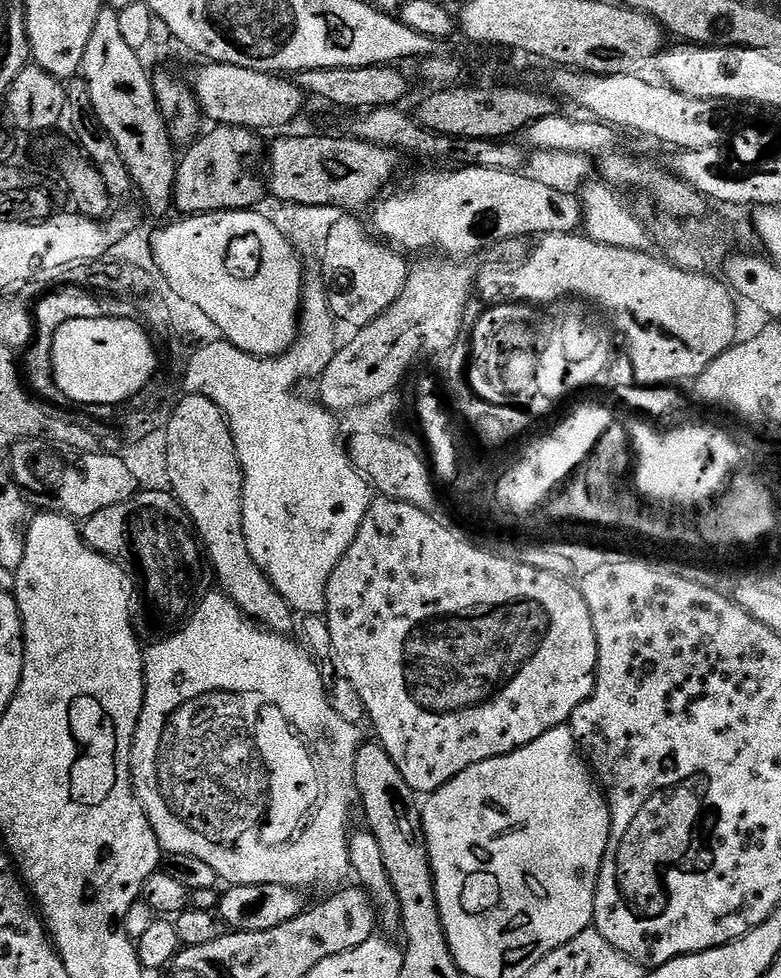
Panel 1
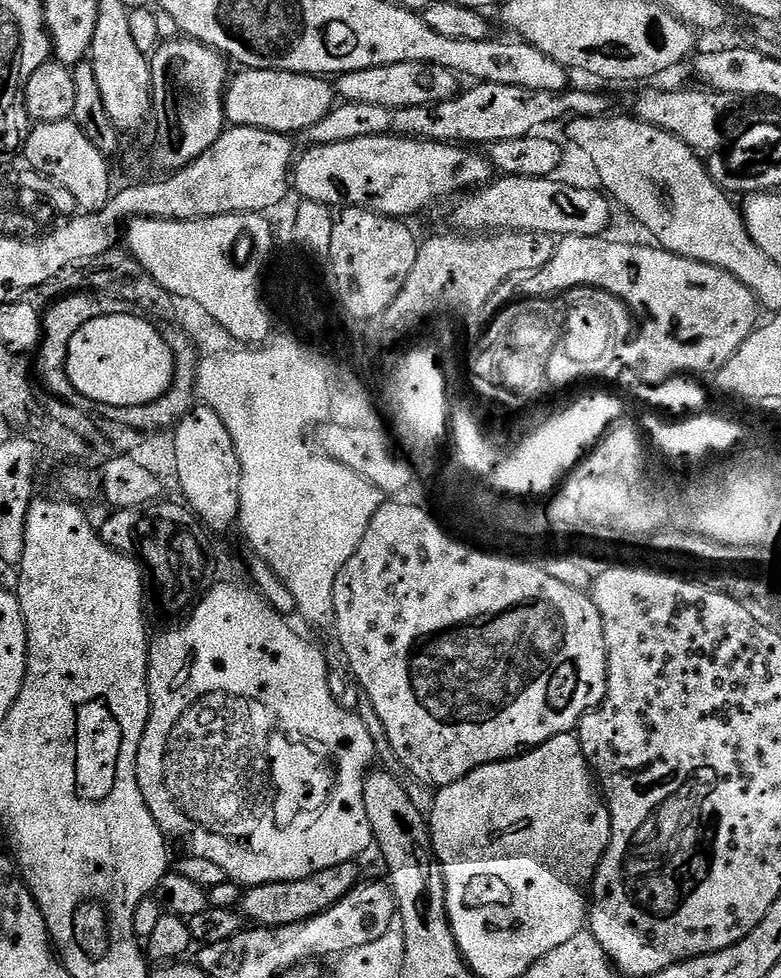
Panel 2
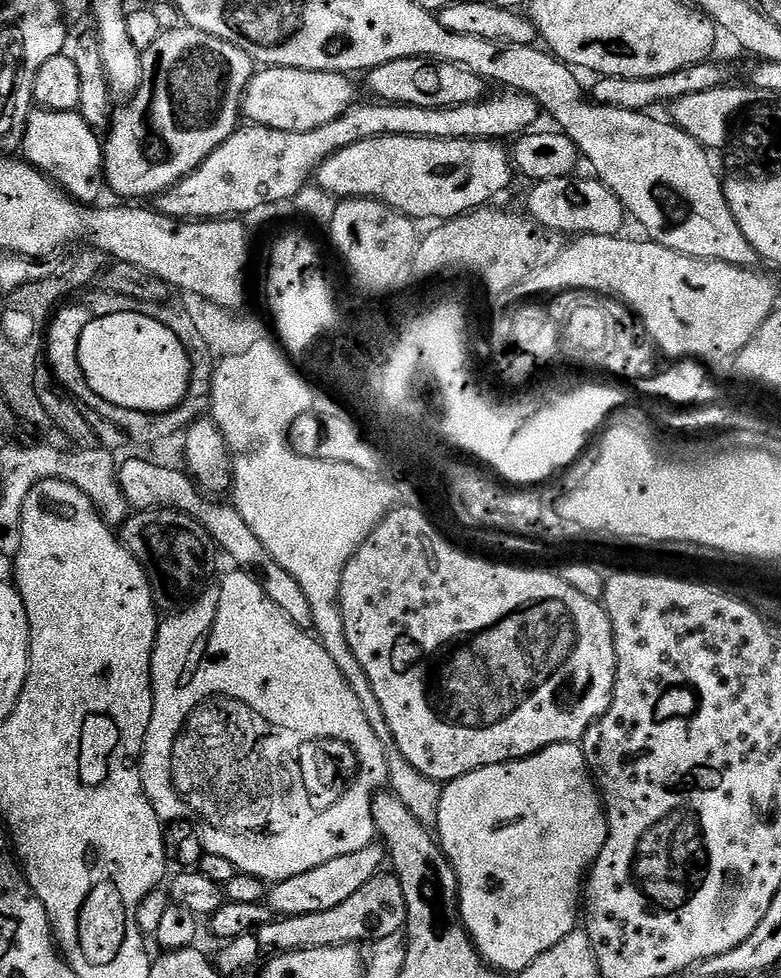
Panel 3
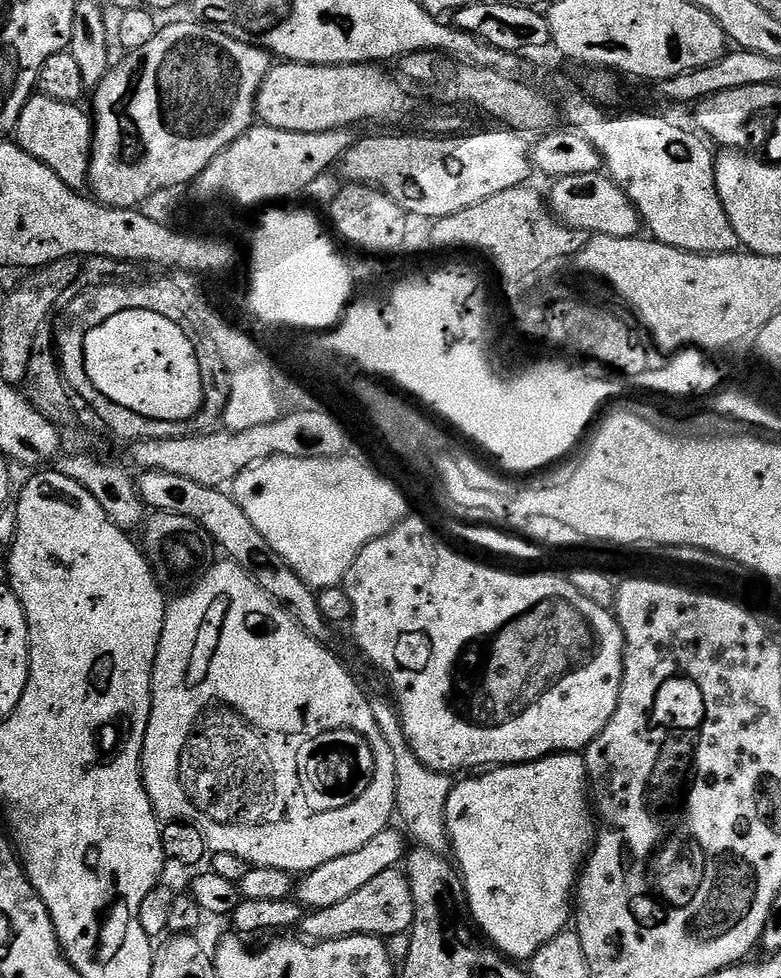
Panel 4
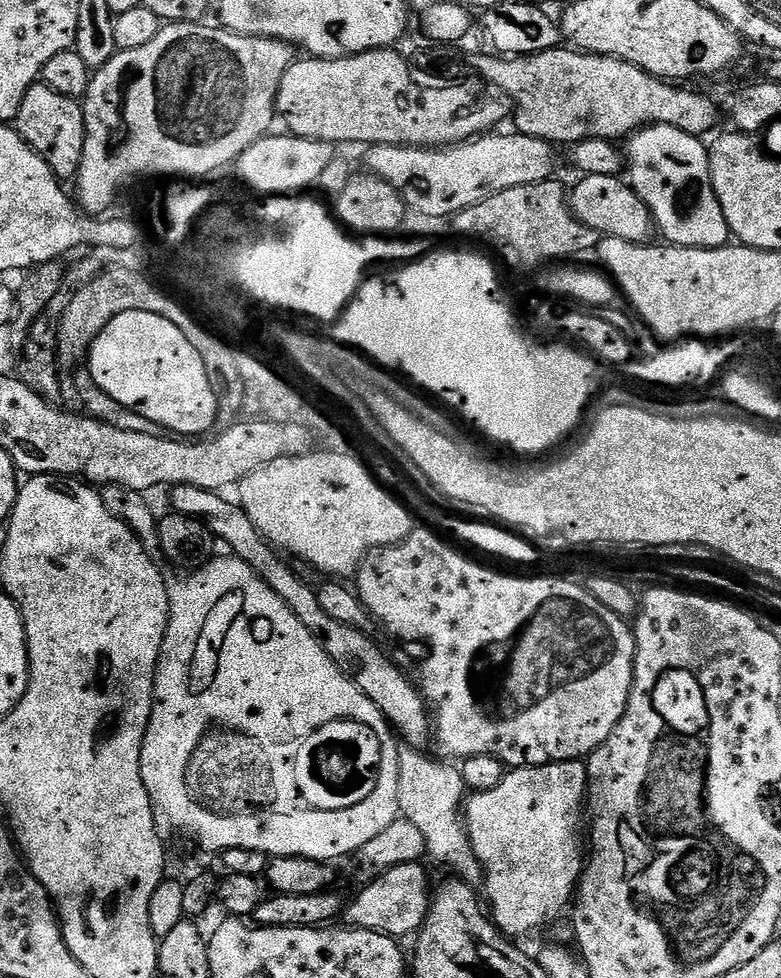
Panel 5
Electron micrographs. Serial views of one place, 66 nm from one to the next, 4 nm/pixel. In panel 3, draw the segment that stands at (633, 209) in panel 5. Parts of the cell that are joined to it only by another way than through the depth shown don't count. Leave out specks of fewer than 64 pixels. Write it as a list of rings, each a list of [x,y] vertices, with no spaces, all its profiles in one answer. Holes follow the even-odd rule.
[[[554,178],[553,180],[542,180],[531,185],[528,192],[527,215],[537,220],[544,228],[551,228],[553,232],[561,234],[583,234],[586,236],[620,236],[623,233],[626,213],[622,202],[601,180],[589,178],[589,180],[576,180],[577,178]]]

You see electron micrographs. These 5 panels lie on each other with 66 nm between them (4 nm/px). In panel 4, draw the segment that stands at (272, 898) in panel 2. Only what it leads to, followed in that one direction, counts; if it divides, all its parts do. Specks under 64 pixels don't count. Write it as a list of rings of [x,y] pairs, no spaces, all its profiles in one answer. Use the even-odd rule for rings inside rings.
[[[395,826],[383,828],[378,834],[367,837],[363,842],[357,843],[348,849],[342,858],[334,858],[330,862],[322,862],[312,872],[307,873],[305,884],[297,883],[294,888],[294,899],[296,903],[306,910],[325,908],[326,906],[338,906],[345,898],[350,898],[350,894],[355,894],[362,890],[362,886],[367,886],[370,878],[378,878],[382,870],[403,865],[406,860],[406,847],[404,848],[405,833]]]

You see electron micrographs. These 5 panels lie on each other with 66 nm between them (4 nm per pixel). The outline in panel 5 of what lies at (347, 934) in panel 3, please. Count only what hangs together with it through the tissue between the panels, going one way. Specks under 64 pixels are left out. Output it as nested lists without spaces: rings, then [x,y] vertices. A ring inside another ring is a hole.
[[[423,863],[403,864],[379,873],[367,881],[368,885],[346,904],[347,923],[353,928],[381,932],[399,938],[419,932],[428,917],[428,907],[432,904],[433,885],[428,885],[428,872]]]

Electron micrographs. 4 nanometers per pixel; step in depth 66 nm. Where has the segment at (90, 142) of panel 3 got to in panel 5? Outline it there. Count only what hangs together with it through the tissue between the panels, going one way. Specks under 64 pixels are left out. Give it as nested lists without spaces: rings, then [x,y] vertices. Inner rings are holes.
[[[43,82],[28,88],[26,98],[20,103],[16,129],[28,145],[38,153],[55,175],[62,180],[73,179],[79,170],[85,140],[83,105],[50,90]]]

